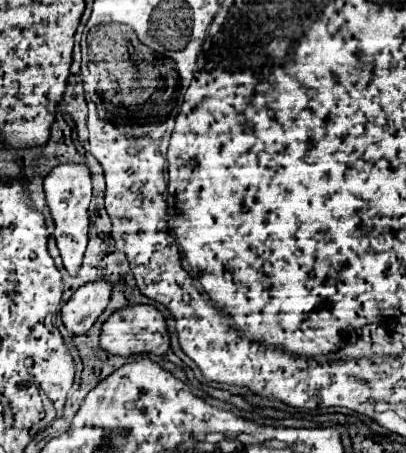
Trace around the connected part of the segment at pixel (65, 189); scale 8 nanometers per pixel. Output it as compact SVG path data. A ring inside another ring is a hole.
M60 163L44 179L44 193L50 207L50 213L56 223L56 243L60 255L64 255L64 267L70 275L76 275L82 263L82 255L88 243L88 203L92 197L92 179L88 165L82 163ZM68 253L68 257L66 257Z

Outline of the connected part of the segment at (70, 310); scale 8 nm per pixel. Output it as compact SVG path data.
M106 279L82 285L62 307L62 321L72 335L86 333L100 313L106 309L112 295L112 283Z

